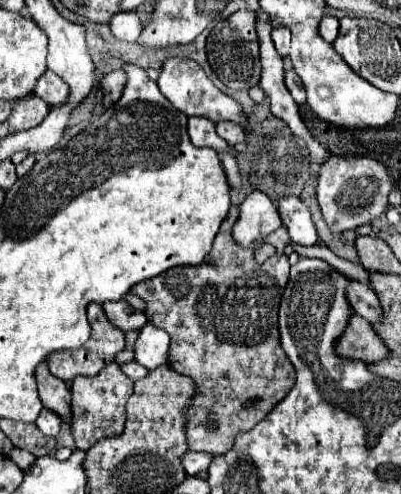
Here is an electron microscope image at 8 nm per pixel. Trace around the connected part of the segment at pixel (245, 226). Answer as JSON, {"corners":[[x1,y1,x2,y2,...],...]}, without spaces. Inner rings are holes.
{"corners":[[255,189,249,193,239,209,241,215,233,225,233,237,243,247,257,239,263,239,282,226,275,203,263,191]]}

